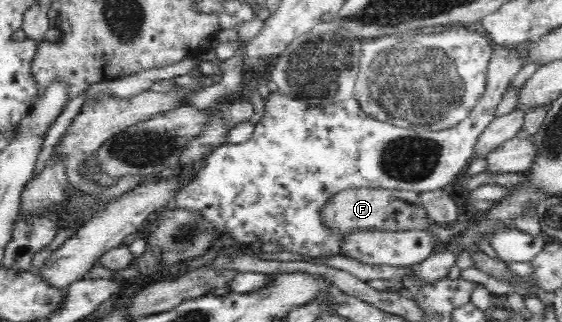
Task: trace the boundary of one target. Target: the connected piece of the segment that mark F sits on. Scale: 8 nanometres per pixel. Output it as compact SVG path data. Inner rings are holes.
M377 187L350 188L338 192L322 207L322 222L332 234L338 234L341 242L355 232L427 231L434 224L419 193Z

